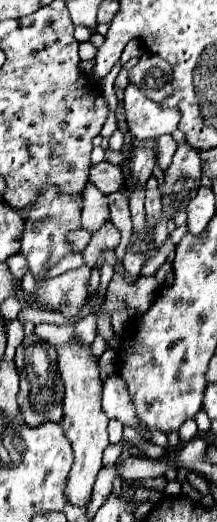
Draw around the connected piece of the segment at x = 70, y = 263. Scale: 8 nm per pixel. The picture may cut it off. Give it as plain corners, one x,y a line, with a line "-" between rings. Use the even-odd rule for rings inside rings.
79,253
70,254
64,257
60,262
58,262
58,264
50,268
44,280
48,279
49,277
59,276
60,274
68,270
79,268
84,264
85,263
81,254

